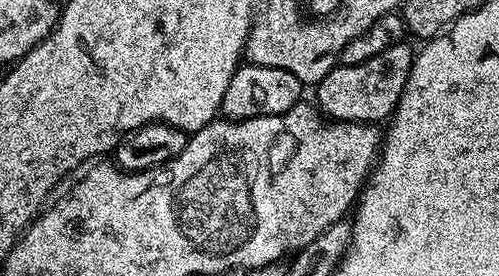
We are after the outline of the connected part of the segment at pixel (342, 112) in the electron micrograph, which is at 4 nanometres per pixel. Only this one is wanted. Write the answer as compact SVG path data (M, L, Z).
M398 43L387 47L379 55L354 65L338 64L315 86L316 104L326 118L335 121L384 122L392 118L401 103L403 87L409 78L415 56L414 46Z

